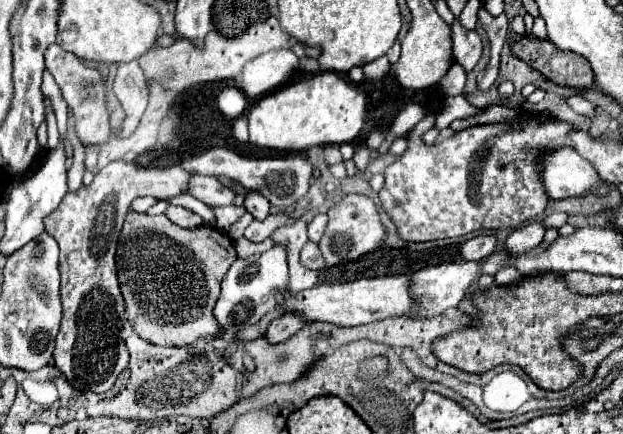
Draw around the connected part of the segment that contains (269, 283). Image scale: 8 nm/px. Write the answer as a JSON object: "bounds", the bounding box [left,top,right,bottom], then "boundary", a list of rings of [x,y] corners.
{"bounds":[214,245,288,335],"boundary":[[[274,245],[272,249],[260,255],[252,255],[248,259],[236,259],[228,269],[228,273],[224,275],[220,287],[222,287],[220,297],[214,305],[214,317],[224,333],[236,335],[248,325],[258,323],[268,311],[272,311],[278,305],[278,299],[282,299],[278,289],[288,287],[286,249],[282,245]]]}

